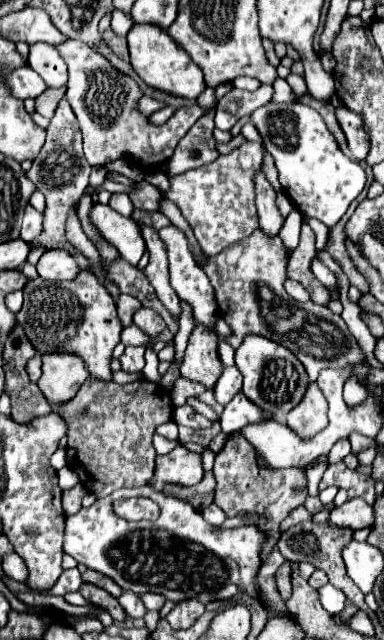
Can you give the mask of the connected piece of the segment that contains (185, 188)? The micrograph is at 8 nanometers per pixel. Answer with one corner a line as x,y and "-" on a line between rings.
245,142
233,152
219,156
211,164
169,178
171,188
167,192
167,200
175,202
175,206
181,210
183,218
193,228
201,250
207,256
217,256
229,244
247,238
251,232
259,228
253,174
255,170
261,168
261,160
263,160
261,144

